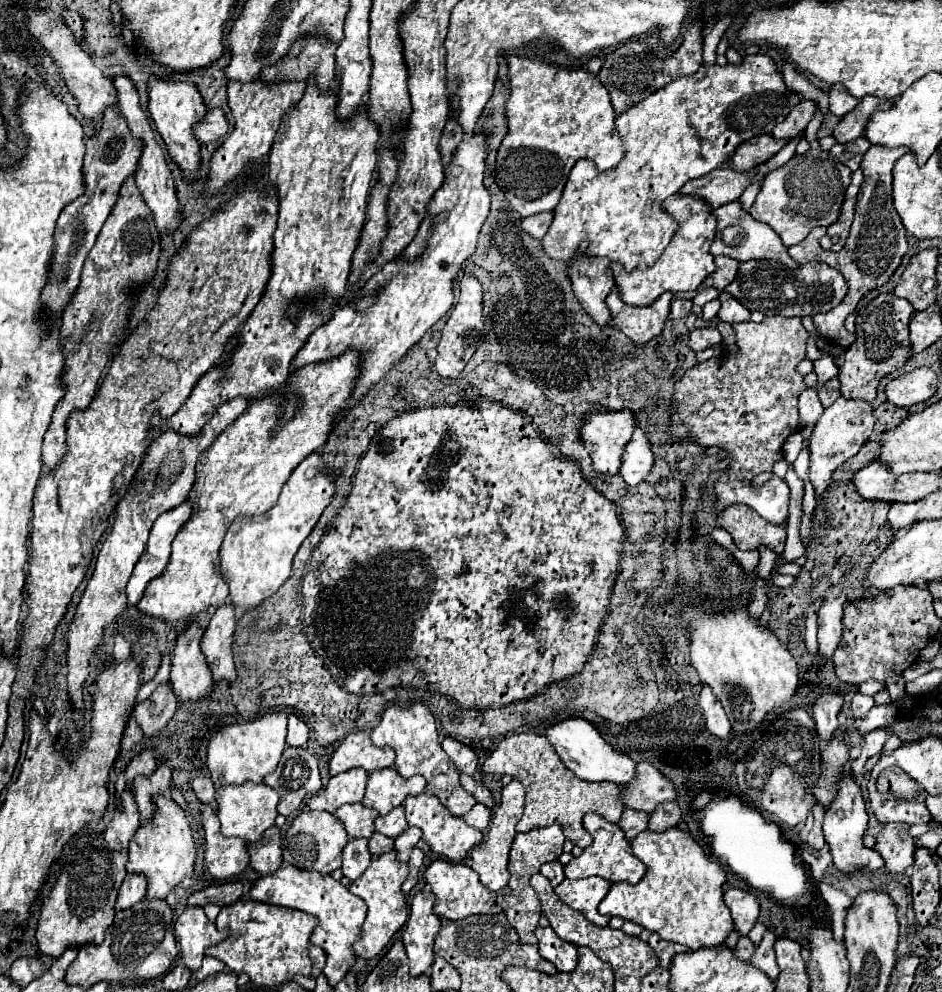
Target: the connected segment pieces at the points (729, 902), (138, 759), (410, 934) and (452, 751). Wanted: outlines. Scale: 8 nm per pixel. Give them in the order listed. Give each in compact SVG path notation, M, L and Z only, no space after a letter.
M728 888L724 892L724 902L732 912L732 920L734 920L734 930L740 936L746 936L752 926L758 920L760 914L760 904L758 898L746 890L740 888Z
M148 748L148 750L138 752L130 760L130 764L122 770L122 774L118 776L116 780L116 792L120 794L126 786L130 786L132 780L134 780L134 776L138 776L138 774L146 776L146 774L152 774L154 770L156 770L156 754L154 754L154 750Z
M418 892L410 906L410 918L404 928L404 948L410 960L410 974L426 974L434 962L434 938L440 930L440 918L432 912L434 906L432 892Z
M446 736L442 740L442 750L448 754L448 758L456 764L456 768L476 780L480 780L480 774L478 774L478 758L474 754L472 748L464 746L462 742Z

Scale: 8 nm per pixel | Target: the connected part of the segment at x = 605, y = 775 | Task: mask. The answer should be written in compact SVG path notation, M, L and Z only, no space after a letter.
M568 718L562 720L554 726L550 726L546 730L546 738L552 744L552 748L556 750L556 754L560 756L560 760L564 762L564 766L574 772L576 778L580 780L588 780L588 782L614 782L614 784L626 784L634 778L634 766L636 762L632 762L628 756L612 750L608 746L608 742L598 734L598 730L584 718Z

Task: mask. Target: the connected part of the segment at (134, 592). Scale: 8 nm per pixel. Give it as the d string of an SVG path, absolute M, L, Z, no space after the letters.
M184 502L182 506L178 506L174 510L168 510L154 522L154 526L150 530L150 538L146 542L146 550L144 550L142 558L138 560L134 574L126 588L128 606L136 606L140 602L146 586L150 584L150 580L158 578L158 574L162 574L162 570L166 570L174 534L178 534L178 530L186 524L186 518L190 518L188 502Z

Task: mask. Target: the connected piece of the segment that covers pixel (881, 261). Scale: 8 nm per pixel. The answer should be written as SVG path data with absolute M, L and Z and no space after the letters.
M870 146L870 150L864 154L860 168L864 174L864 182L860 186L858 192L858 202L856 202L856 216L850 228L850 236L844 244L844 248L836 254L830 254L826 250L822 250L818 246L818 238L822 234L822 228L814 228L806 240L802 240L796 246L788 248L790 258L794 258L794 262L802 264L802 262L826 262L830 268L838 270L844 280L848 282L848 294L846 298L832 308L830 312L824 314L814 314L812 322L818 330L820 336L824 336L830 344L834 346L842 346L848 348L854 344L856 336L852 332L848 332L844 328L844 320L850 312L854 312L856 304L872 290L882 288L890 276L896 272L896 268L900 266L906 250L908 250L908 242L906 242L906 230L898 218L898 212L892 206L892 166L894 162L906 154L906 148L884 148L884 146Z

